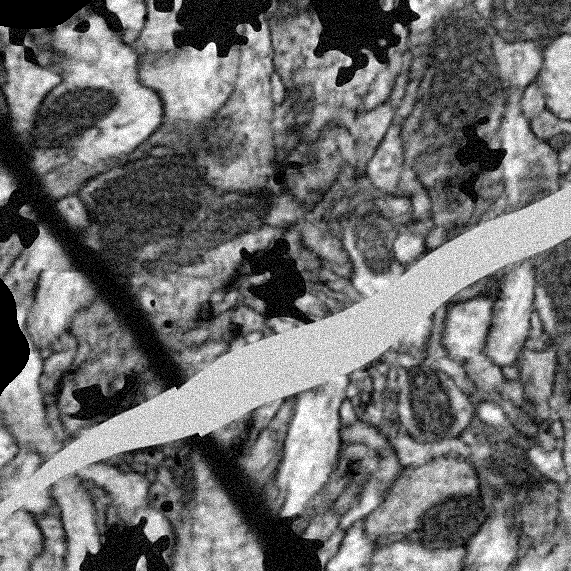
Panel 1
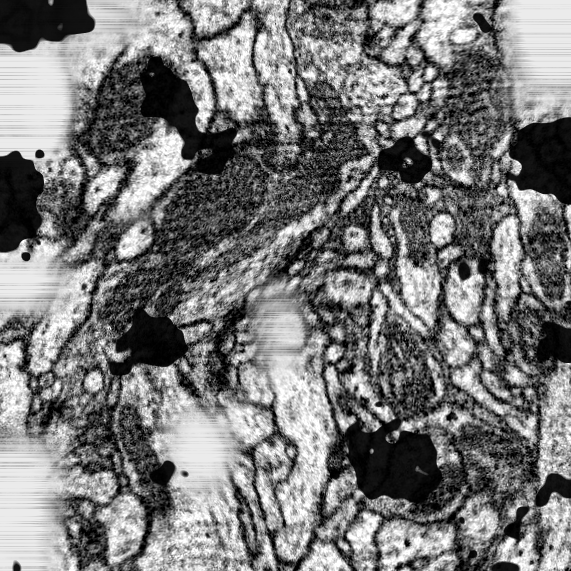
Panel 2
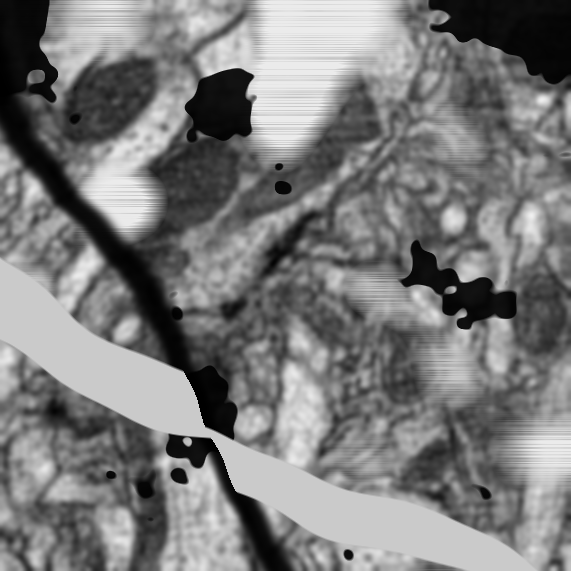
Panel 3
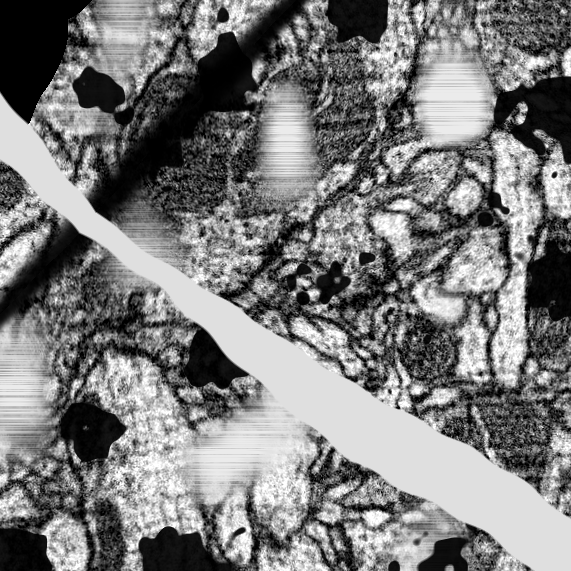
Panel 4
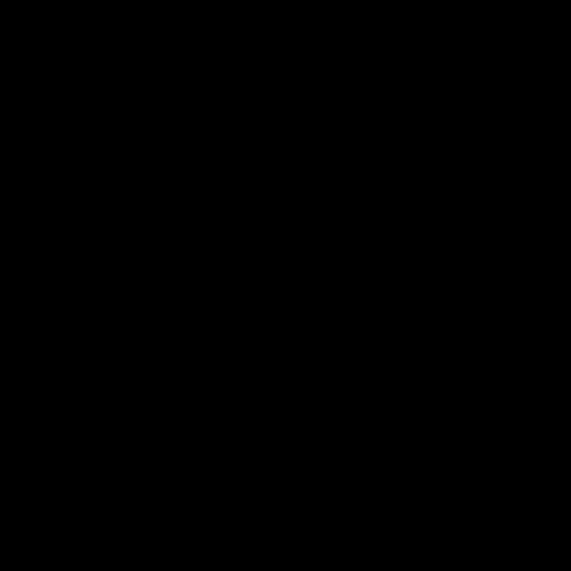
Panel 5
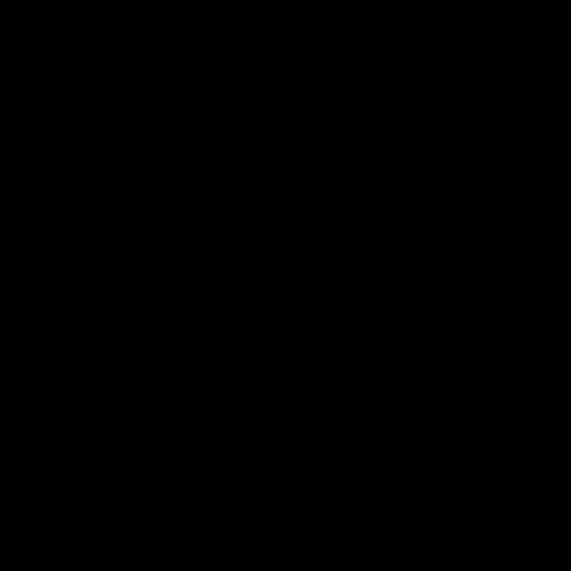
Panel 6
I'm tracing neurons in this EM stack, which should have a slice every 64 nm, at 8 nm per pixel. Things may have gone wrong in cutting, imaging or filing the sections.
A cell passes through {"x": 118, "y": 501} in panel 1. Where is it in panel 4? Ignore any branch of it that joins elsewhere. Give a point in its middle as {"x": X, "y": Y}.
{"x": 16, "y": 504}

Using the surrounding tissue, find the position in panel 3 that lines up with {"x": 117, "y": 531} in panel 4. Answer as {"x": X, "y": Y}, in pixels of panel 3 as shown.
{"x": 160, "y": 515}

